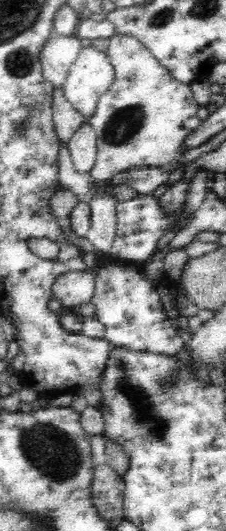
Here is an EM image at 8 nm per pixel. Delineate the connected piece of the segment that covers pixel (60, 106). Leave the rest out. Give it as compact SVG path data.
M53 88L53 121L60 145L68 145L72 136L85 124L84 116L72 107L65 98L64 90Z

